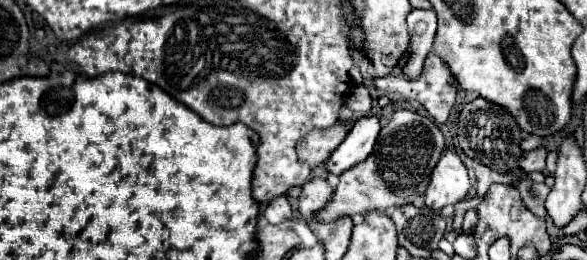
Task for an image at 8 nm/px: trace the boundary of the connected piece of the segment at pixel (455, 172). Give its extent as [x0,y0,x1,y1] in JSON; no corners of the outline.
[424,150,470,210]

